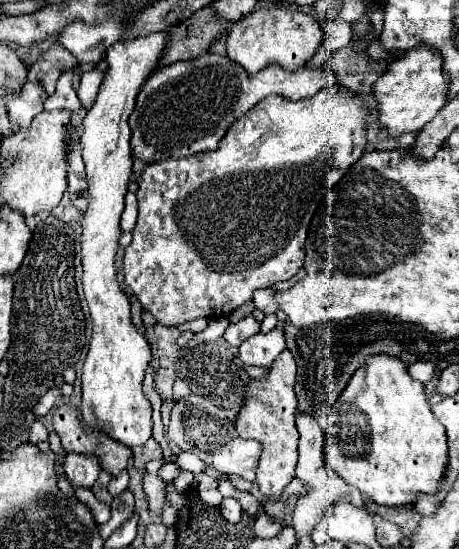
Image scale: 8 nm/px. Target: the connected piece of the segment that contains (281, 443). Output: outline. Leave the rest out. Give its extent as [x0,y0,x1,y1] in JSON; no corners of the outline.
[233,349,299,519]

